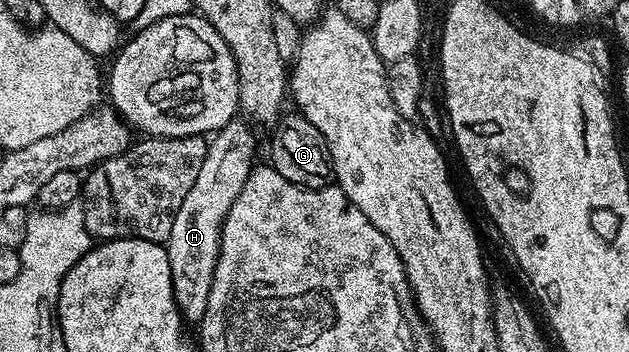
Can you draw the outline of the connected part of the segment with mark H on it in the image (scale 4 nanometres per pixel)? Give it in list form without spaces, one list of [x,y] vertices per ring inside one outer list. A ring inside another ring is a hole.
[[[235,119],[213,134],[208,142],[206,158],[198,171],[198,178],[179,206],[170,229],[170,237],[165,243],[175,303],[185,322],[192,325],[199,324],[205,315],[214,269],[217,268],[221,227],[226,213],[237,200],[254,166],[256,137],[247,125],[250,126],[245,120]]]

